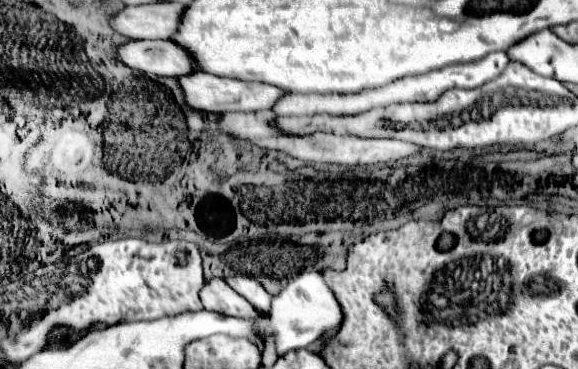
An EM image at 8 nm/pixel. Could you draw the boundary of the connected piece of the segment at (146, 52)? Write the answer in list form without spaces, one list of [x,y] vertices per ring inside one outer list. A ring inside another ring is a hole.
[[[129,41],[117,49],[117,55],[137,71],[163,77],[183,77],[197,71],[191,53],[175,41]]]

